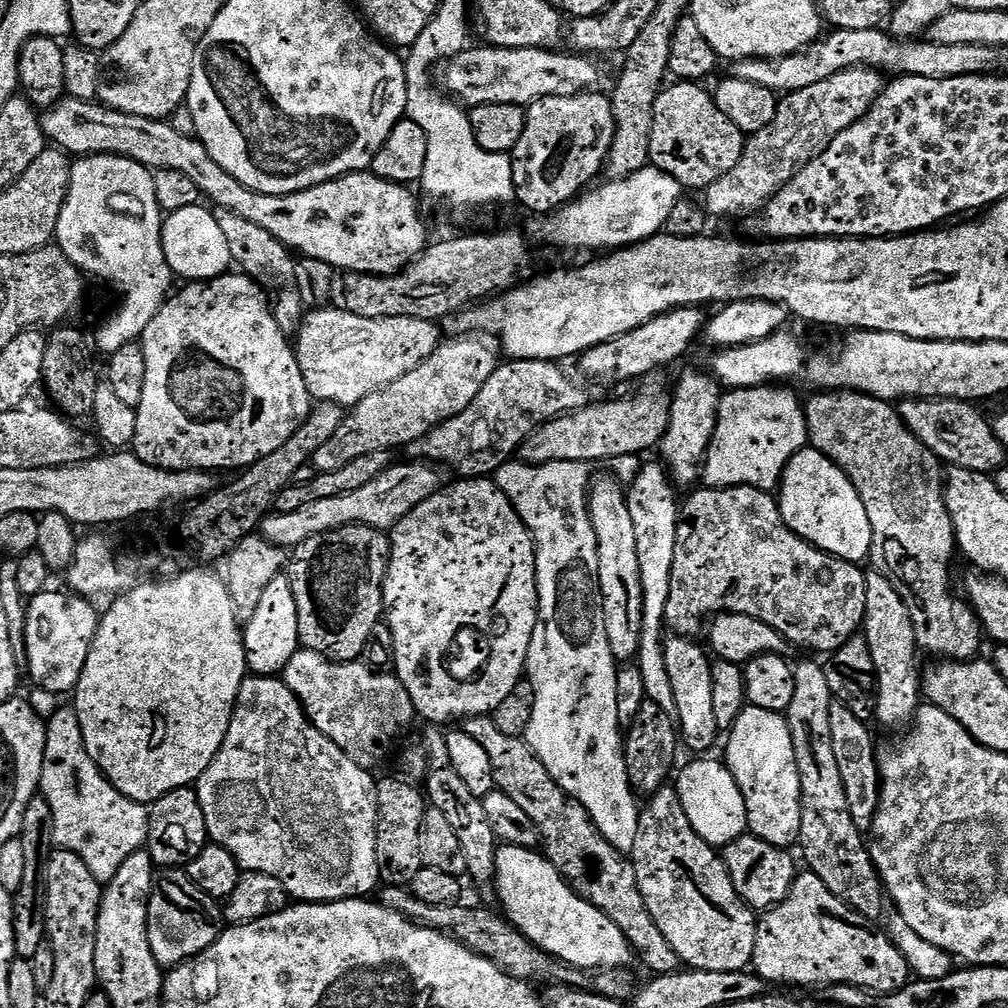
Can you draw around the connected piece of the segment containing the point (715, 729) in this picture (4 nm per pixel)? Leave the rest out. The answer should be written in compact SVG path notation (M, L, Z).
M673 635L665 639L666 671L670 674L670 686L674 686L674 706L678 706L678 714L674 717L678 723L678 732L696 754L704 754L707 748L716 744L716 735L722 729L714 722L714 698L710 687L710 674L713 661L709 653L696 645L695 639Z

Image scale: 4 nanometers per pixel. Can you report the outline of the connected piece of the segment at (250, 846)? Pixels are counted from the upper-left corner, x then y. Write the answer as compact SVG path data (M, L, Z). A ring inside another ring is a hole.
M249 675L242 682L240 693L236 696L236 709L232 712L232 721L228 727L226 738L218 750L218 754L210 762L210 766L194 787L198 794L198 802L202 806L202 814L206 814L206 830L209 841L234 854L244 872L270 874L270 878L278 878L282 886L288 891L293 901L306 904L329 904L335 900L354 900L368 898L377 891L381 883L378 870L378 854L376 853L376 823L378 822L378 794L377 777L369 769L358 766L338 745L330 742L326 734L318 731L308 720L300 699L286 687L283 679L276 676Z

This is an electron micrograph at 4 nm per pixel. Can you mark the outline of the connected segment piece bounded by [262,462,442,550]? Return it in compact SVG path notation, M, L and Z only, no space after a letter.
M428 462L407 463L393 463L391 468L387 468L378 478L374 478L374 482L350 494L338 494L338 498L322 498L322 502L314 502L302 510L293 512L273 511L262 521L262 534L270 542L279 544L281 548L292 550L297 544L304 544L318 534L333 532L351 524L365 524L368 528L391 530L398 521L406 518L406 514L410 514L410 510L426 502L426 498L433 496L442 487L439 467Z

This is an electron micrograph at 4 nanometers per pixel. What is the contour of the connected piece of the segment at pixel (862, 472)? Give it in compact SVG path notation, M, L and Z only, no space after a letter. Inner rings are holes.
M820 390L812 395L816 396L804 404L811 447L840 467L854 490L858 490L858 498L862 498L862 506L866 506L866 518L870 518L871 563L876 563L873 565L891 580L902 602L908 604L917 645L923 651L925 648L932 658L973 659L979 653L976 651L980 648L982 629L971 603L960 601L952 593L952 572L948 563L952 560L952 552L954 556L956 528L944 501L946 472L941 460L905 426L899 411L889 401L847 390Z

